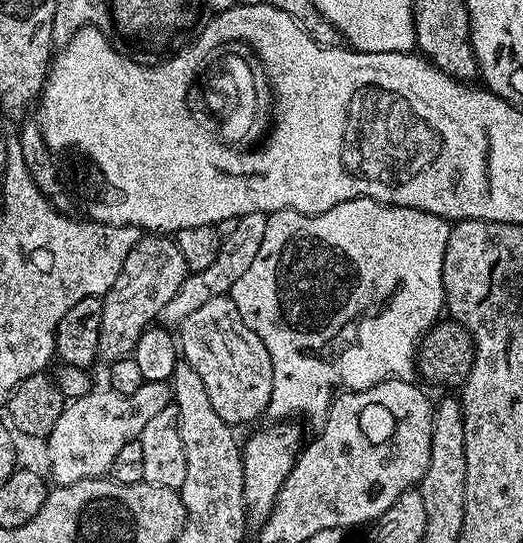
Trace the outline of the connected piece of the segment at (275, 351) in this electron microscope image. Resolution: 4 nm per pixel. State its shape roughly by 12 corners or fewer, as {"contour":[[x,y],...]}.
{"contour":[[276,210],[231,297],[273,420],[412,379],[451,226]]}

